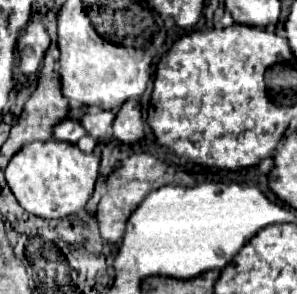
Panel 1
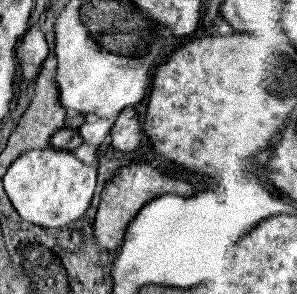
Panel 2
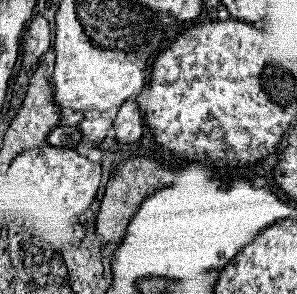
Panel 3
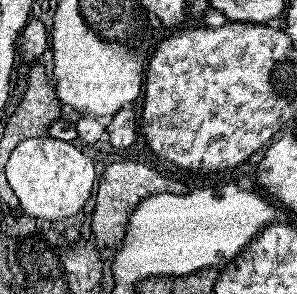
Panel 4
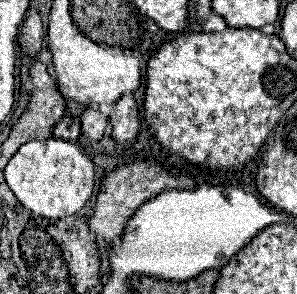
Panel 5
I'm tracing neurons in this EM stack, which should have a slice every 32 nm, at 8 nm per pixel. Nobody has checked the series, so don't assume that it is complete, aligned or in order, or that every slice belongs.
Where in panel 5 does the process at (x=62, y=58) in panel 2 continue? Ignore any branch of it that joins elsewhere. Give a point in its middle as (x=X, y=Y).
(x=88, y=72)

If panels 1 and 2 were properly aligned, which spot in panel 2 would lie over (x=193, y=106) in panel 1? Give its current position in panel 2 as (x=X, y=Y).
(x=192, y=115)

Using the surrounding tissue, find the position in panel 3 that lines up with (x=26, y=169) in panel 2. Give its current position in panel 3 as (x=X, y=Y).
(x=28, y=165)

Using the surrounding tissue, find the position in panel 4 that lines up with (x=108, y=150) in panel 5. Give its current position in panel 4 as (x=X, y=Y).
(x=104, y=150)

